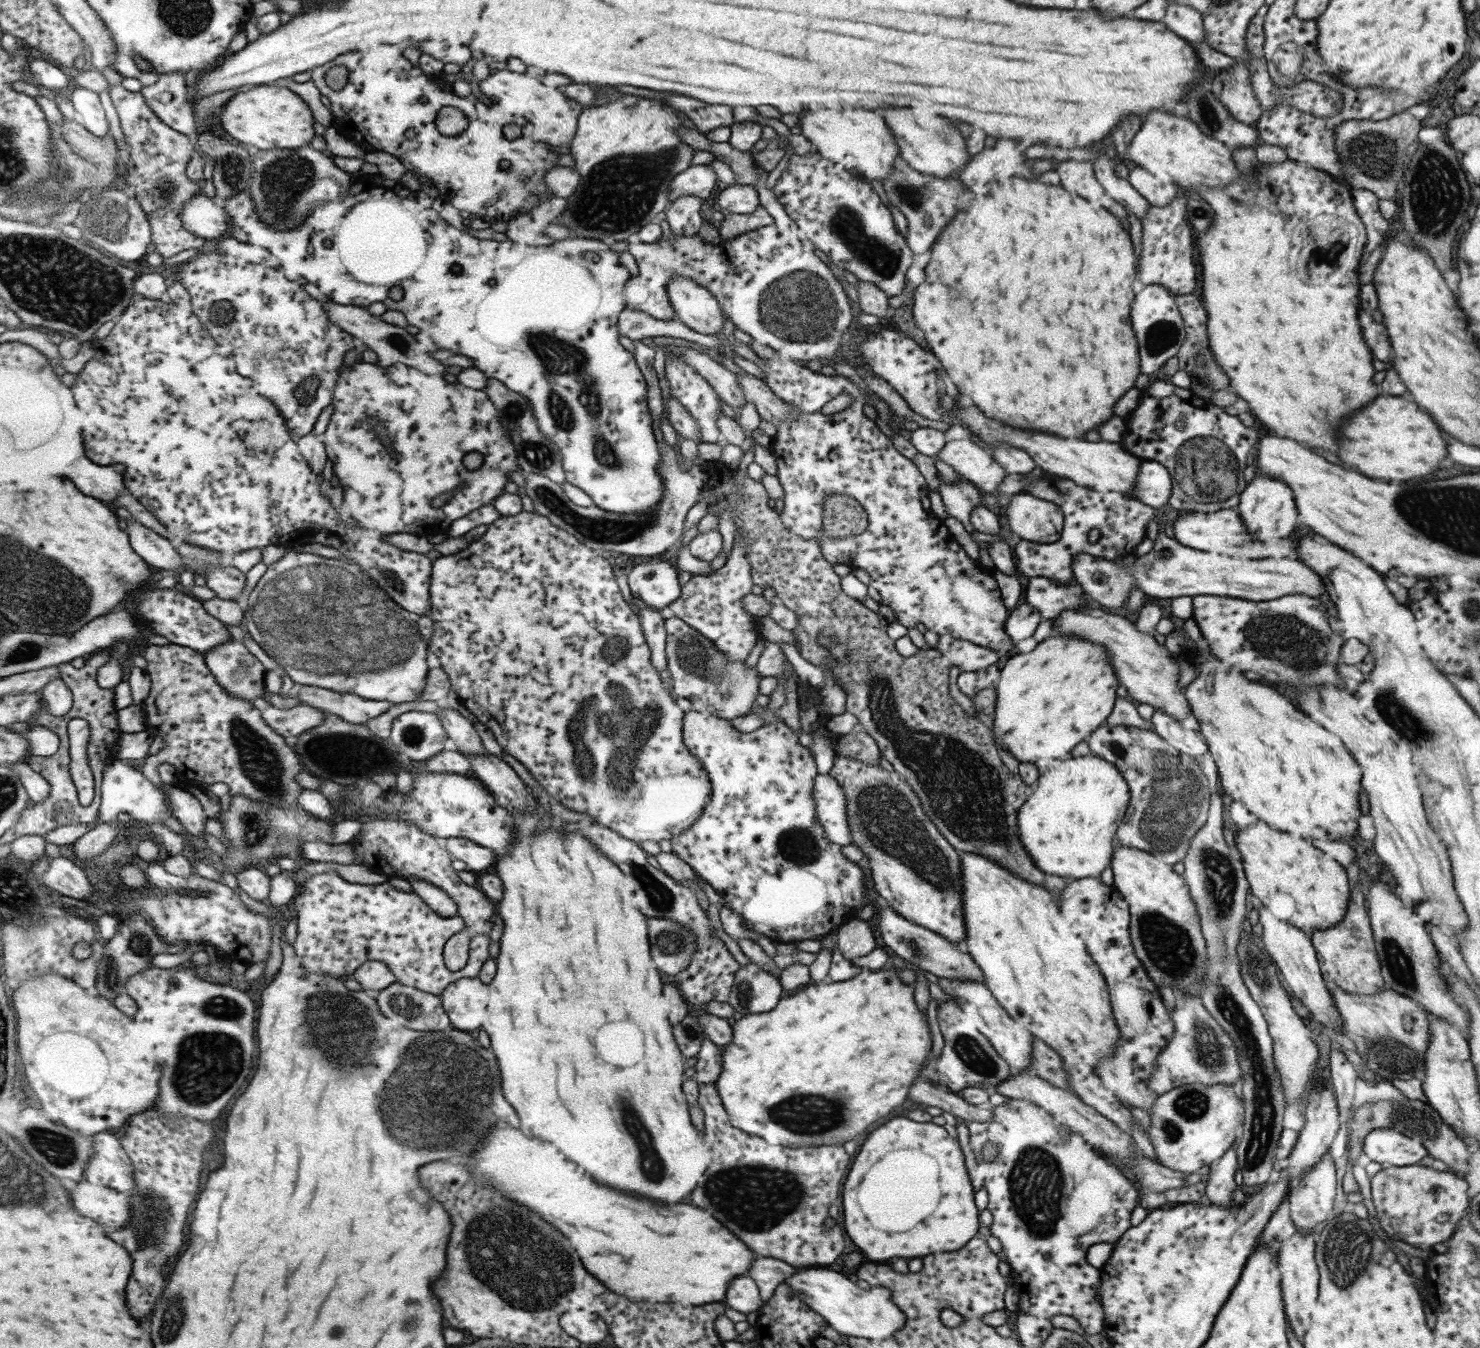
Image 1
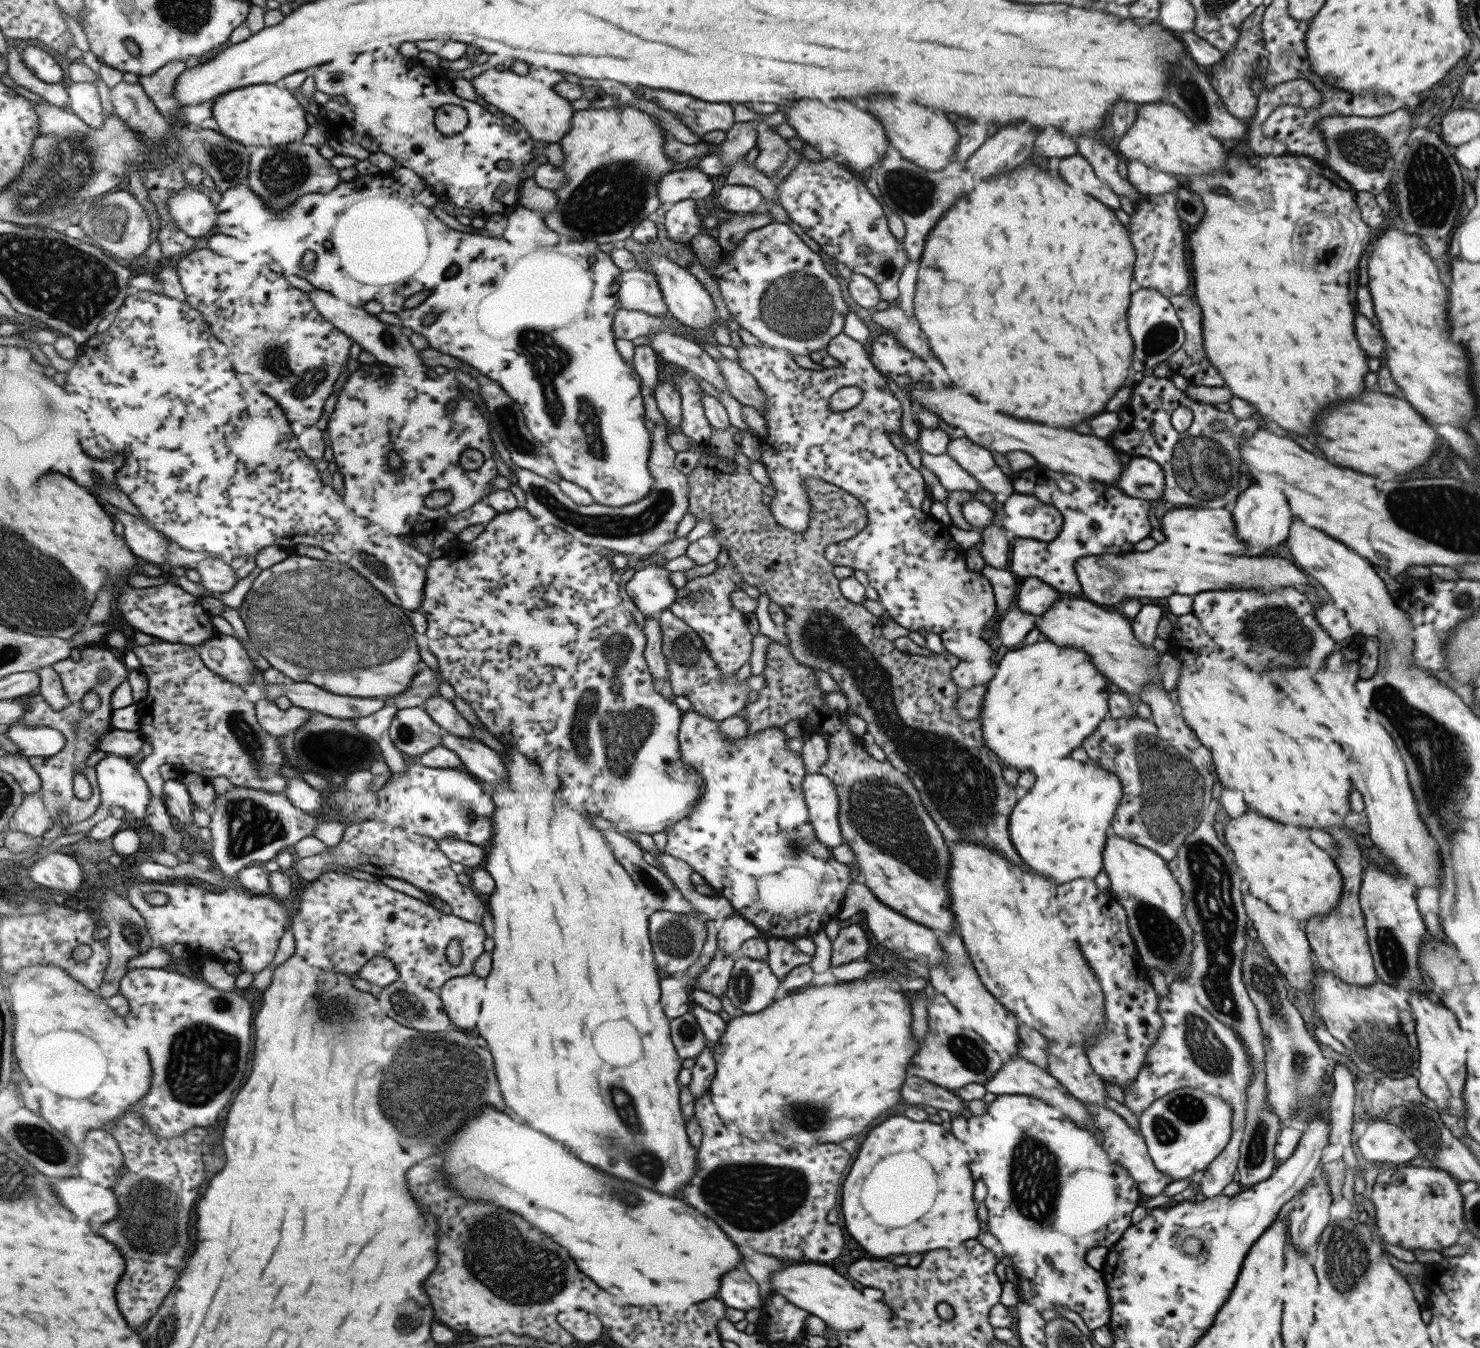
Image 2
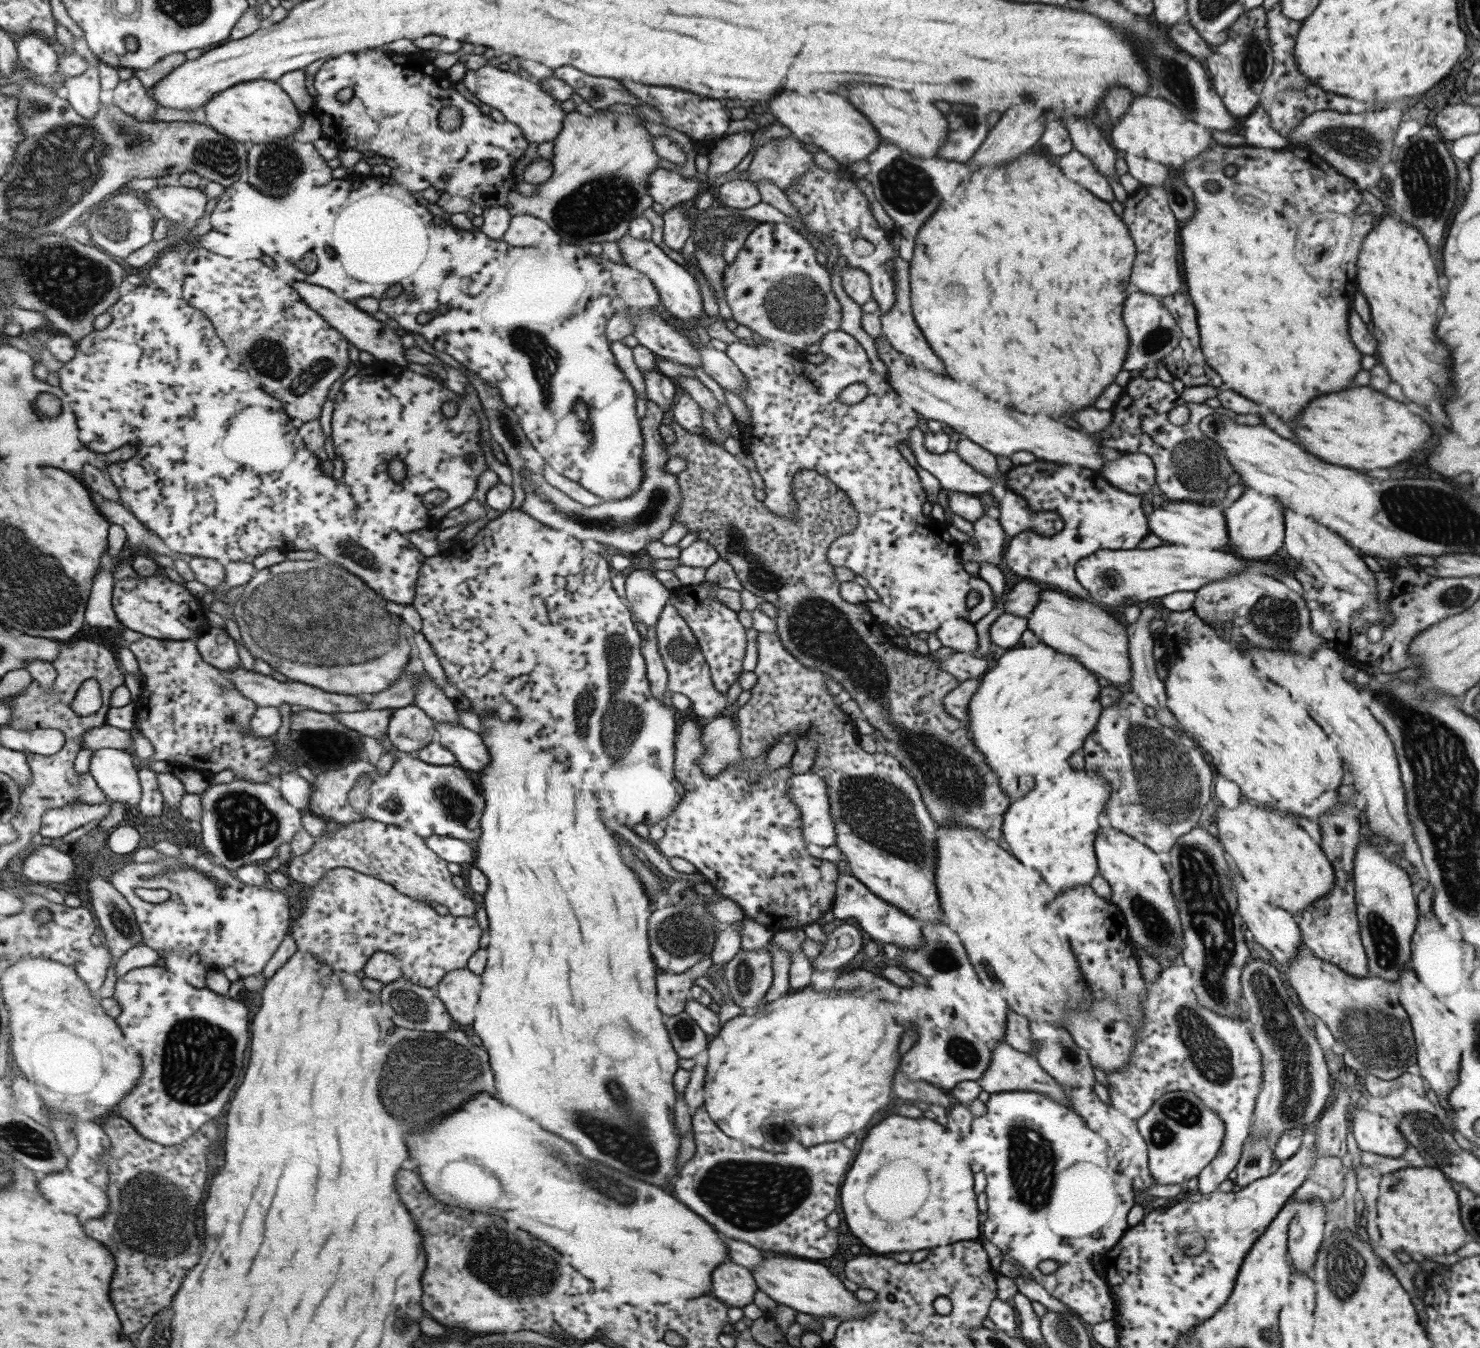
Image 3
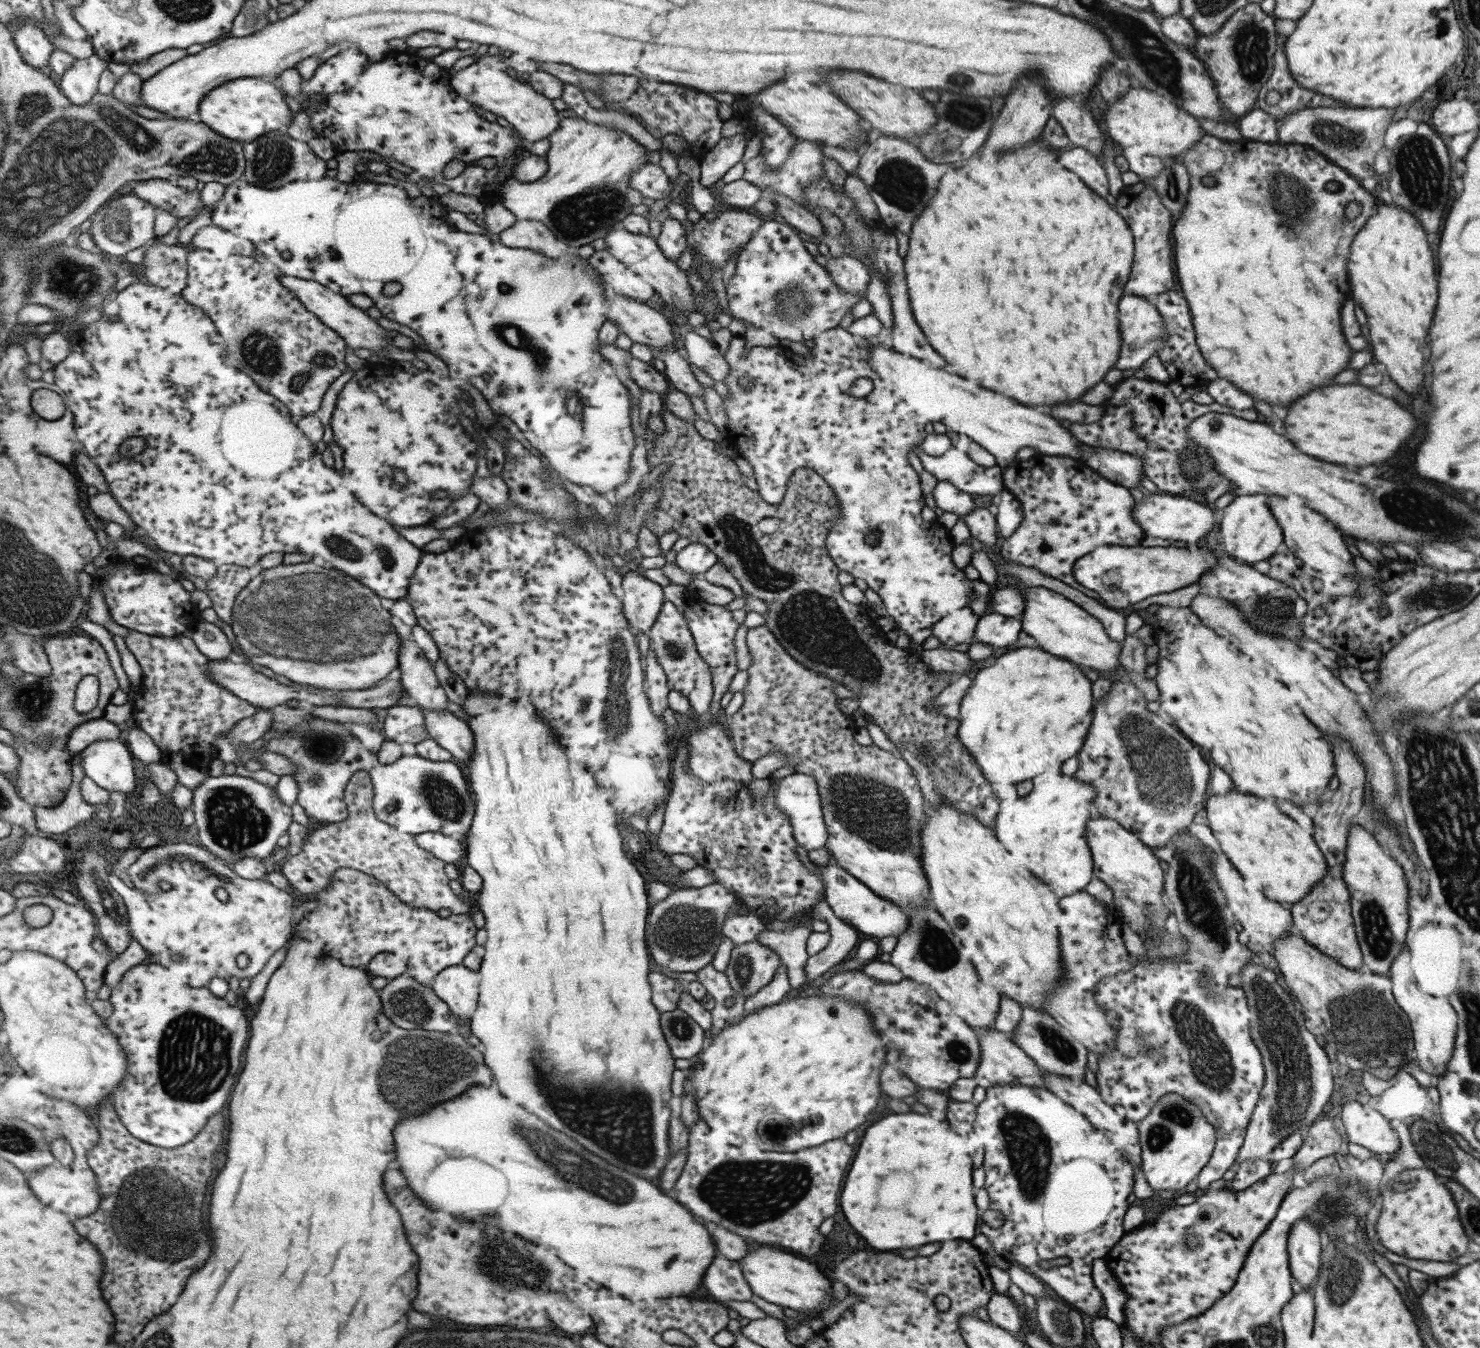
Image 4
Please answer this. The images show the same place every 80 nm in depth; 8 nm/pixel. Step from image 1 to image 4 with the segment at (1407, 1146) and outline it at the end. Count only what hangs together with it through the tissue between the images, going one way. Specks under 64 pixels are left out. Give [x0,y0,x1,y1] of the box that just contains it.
[1341,1100,1399,1157]

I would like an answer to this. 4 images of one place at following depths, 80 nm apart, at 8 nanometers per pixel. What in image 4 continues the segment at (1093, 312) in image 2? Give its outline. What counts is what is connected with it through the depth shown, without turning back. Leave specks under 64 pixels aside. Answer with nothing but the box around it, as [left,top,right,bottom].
[903,140,1133,412]

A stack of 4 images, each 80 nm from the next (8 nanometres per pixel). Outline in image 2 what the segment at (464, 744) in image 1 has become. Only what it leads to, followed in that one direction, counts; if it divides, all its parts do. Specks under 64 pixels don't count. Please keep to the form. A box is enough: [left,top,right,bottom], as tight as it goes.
[423,696,473,738]

